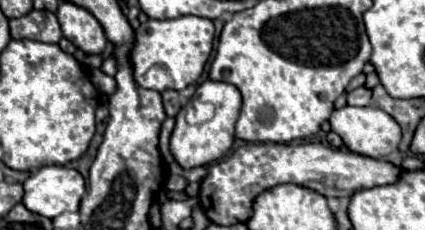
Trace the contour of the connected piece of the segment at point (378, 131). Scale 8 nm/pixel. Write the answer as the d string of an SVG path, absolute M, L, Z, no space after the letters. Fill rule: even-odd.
M343 106L341 110L335 110L331 114L331 128L341 136L345 142L345 148L363 156L371 158L385 158L389 152L397 150L401 142L401 128L399 124L381 108L377 106L365 106L365 108L355 108L355 106Z

